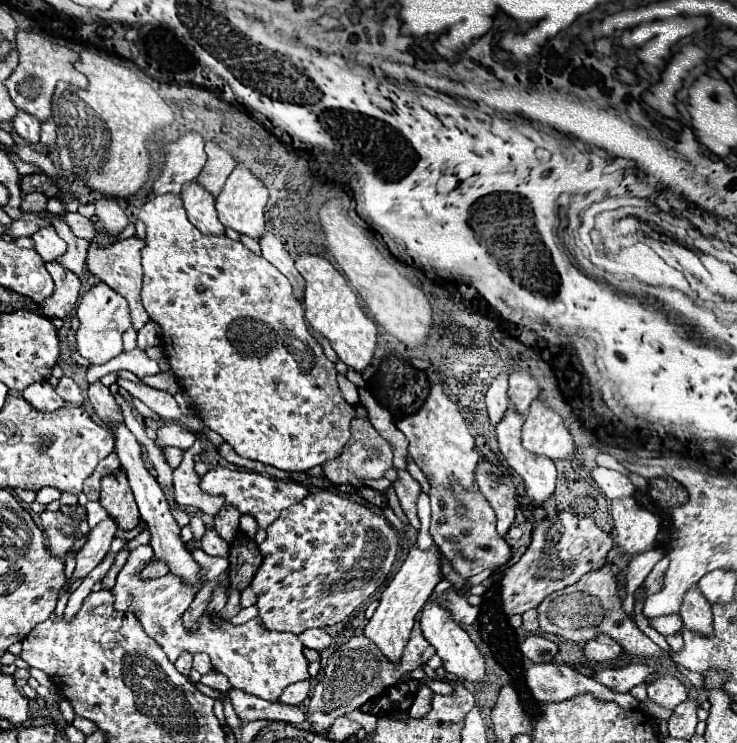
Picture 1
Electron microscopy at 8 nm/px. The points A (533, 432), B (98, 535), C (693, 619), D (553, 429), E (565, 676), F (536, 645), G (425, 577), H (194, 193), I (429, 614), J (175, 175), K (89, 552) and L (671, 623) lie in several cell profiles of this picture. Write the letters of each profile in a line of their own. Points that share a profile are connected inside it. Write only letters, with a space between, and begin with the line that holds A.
A D
B K
C
E
F
G
H
I
J
L

